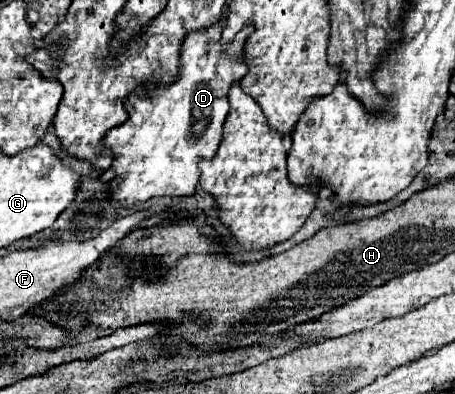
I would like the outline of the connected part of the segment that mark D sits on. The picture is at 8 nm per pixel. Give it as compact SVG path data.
M225 17L199 33L191 33L183 41L181 49L181 75L175 83L167 87L159 87L153 91L153 97L147 97L145 87L137 87L133 95L129 95L125 103L127 121L115 129L111 129L103 137L103 149L111 151L115 177L111 179L111 199L113 207L135 207L151 197L187 197L195 193L197 181L199 181L199 161L211 159L215 155L215 149L221 143L221 127L225 123L225 117L229 113L229 89L235 81L241 81L241 77L247 73L247 65L243 63L243 43L251 35L251 27L245 27L237 33L231 47L221 53L221 31L225 25Z

